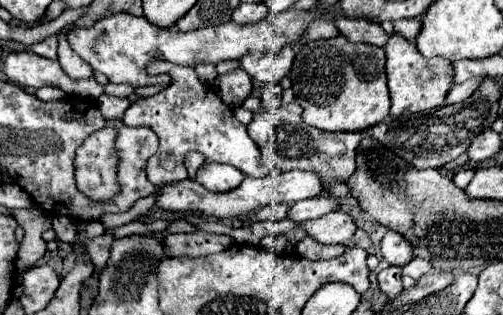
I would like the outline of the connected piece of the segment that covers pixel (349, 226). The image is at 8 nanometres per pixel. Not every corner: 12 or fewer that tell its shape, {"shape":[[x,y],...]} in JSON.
{"shape":[[337,210],[297,224],[277,222],[277,234],[301,228],[321,244],[343,244],[355,234],[349,214]]}

